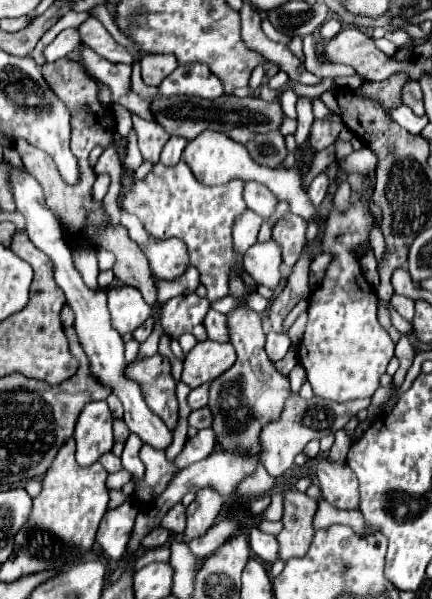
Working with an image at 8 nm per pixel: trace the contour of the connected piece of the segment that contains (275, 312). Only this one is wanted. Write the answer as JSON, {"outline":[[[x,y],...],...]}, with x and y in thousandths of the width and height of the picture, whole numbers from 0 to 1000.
{"outline":[[[704,421],[694,434],[685,437],[657,484],[630,501],[625,511],[625,538],[639,554],[653,554],[653,538],[667,528],[667,521],[699,501],[718,497],[718,474],[713,474],[713,457],[718,457],[718,427]]]}

